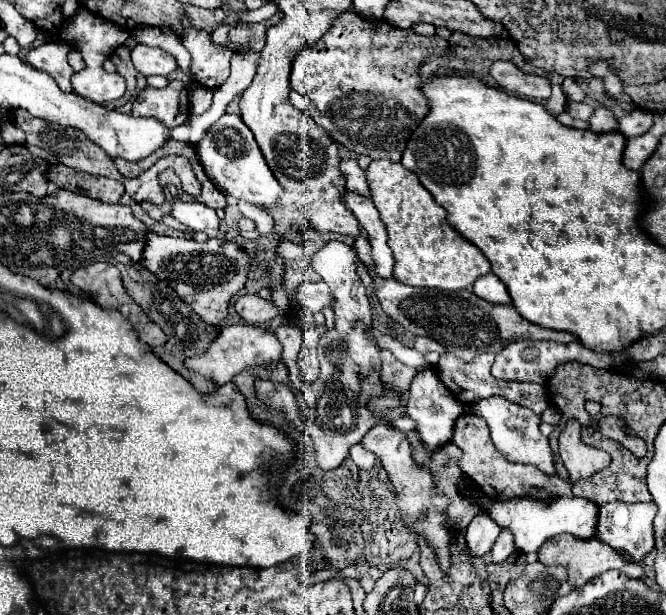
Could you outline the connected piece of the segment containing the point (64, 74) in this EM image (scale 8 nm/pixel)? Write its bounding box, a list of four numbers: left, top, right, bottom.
[26,38,74,92]

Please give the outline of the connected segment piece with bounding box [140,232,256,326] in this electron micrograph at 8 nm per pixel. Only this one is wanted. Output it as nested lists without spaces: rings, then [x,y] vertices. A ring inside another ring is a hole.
[[[150,232],[140,262],[160,280],[166,280],[168,286],[172,286],[176,294],[208,324],[218,326],[226,318],[230,298],[244,288],[254,256],[256,254],[246,252],[236,242],[222,238],[196,242],[190,238],[170,238]]]

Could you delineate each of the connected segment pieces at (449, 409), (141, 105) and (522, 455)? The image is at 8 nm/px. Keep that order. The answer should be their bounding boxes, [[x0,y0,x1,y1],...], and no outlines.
[[406,370,464,452],[132,80,190,128],[474,396,556,474]]

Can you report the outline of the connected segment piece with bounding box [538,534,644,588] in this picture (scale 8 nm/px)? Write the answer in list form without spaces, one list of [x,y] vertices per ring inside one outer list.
[[[560,534],[560,536],[554,536],[554,538],[548,538],[542,548],[538,550],[538,560],[542,564],[554,564],[554,566],[566,566],[568,568],[568,582],[574,586],[574,588],[580,588],[584,586],[588,580],[600,576],[602,572],[606,570],[620,570],[632,578],[642,578],[644,576],[644,570],[640,564],[634,564],[634,562],[626,562],[618,556],[616,550],[612,550],[608,544],[596,540],[596,538],[590,538],[590,540],[580,540],[572,534]]]

